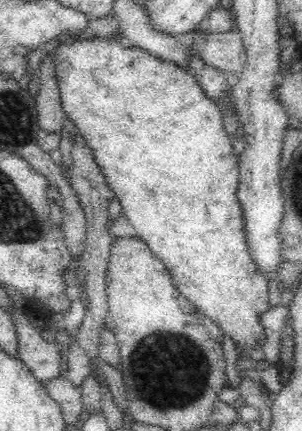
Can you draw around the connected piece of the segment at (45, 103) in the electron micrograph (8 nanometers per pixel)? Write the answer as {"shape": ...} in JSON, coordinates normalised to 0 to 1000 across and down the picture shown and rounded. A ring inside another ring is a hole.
{"shape":[[[166,123],[149,130],[129,158],[129,181],[132,209],[116,225],[126,297],[152,309],[192,309],[202,320],[219,269],[202,244],[199,193],[179,174],[179,146]]]}

